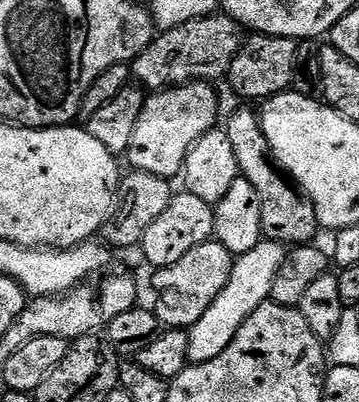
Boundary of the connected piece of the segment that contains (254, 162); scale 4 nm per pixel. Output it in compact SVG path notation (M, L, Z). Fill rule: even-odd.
M237 110L227 123L231 148L235 148L235 160L240 177L246 178L259 192L259 208L261 209L261 232L268 241L279 242L286 248L303 246L314 241L319 233L315 208L300 189L275 165L267 144L267 136L263 136L261 119L258 111Z

